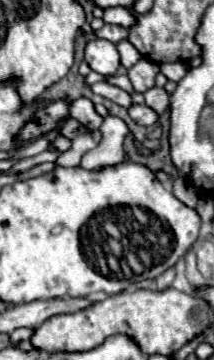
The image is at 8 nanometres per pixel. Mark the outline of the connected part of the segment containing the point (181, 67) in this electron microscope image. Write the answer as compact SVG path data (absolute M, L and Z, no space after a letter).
M163 63L159 65L160 72L169 79L169 81L179 81L185 73L187 73L187 65L185 63Z

